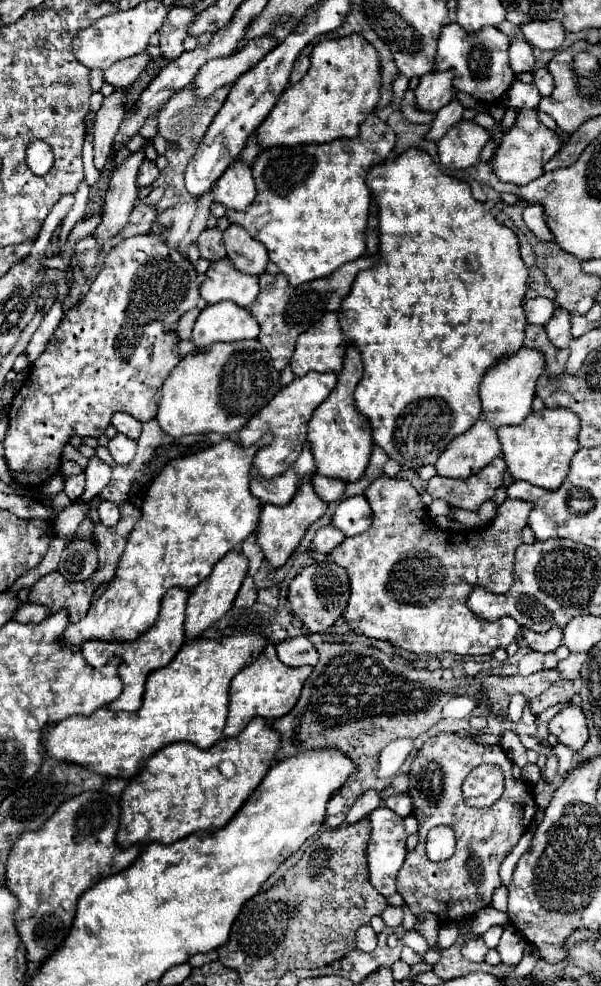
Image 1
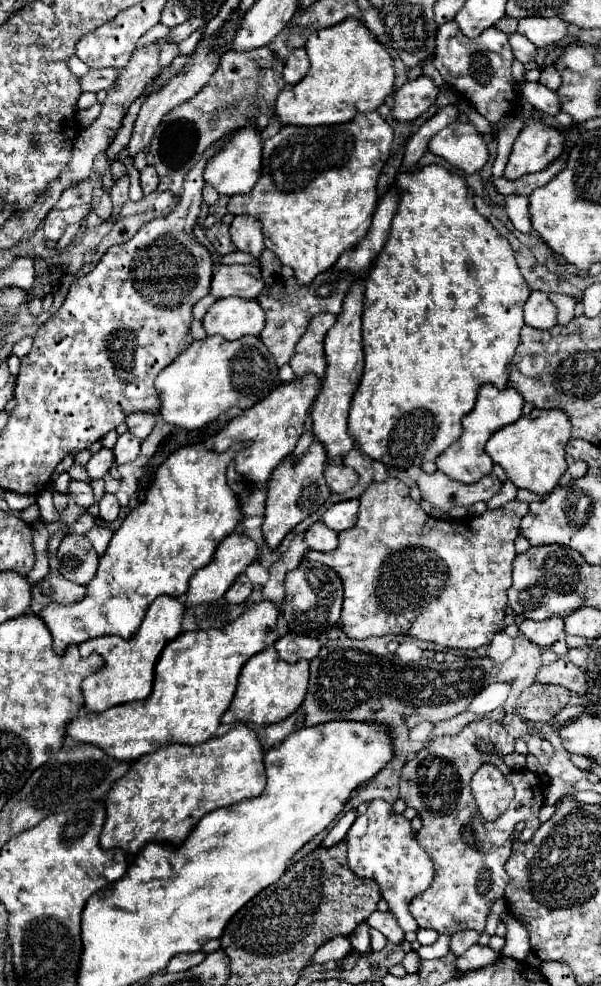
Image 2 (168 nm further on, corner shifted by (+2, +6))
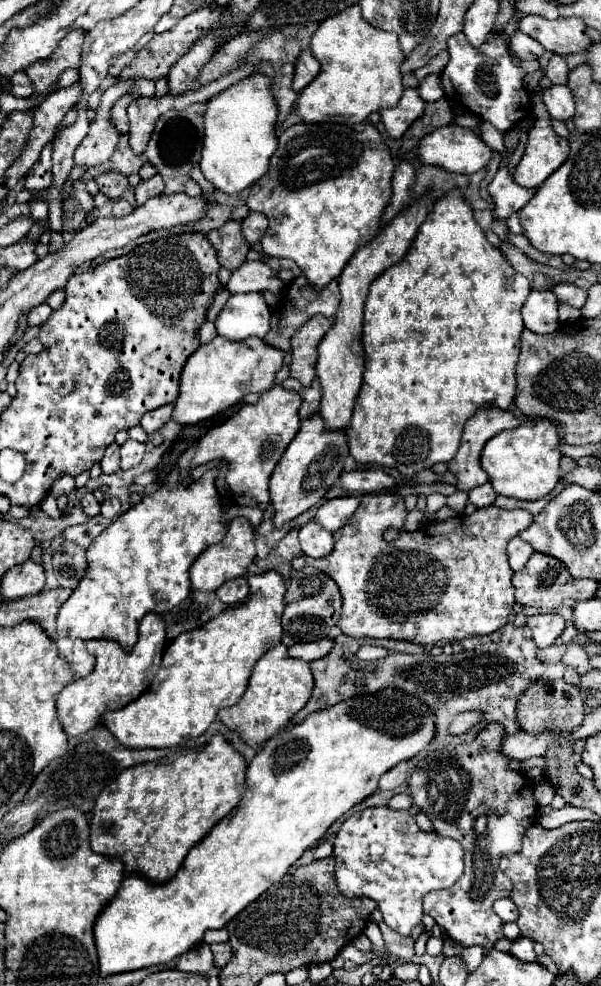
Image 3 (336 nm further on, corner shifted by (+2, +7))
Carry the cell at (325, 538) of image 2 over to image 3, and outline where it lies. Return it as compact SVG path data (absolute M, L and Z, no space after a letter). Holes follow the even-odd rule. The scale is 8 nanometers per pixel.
M310 521L304 527L300 527L298 539L300 539L302 553L308 557L316 557L316 559L328 555L332 551L332 545L334 545L332 533L322 529L316 521Z

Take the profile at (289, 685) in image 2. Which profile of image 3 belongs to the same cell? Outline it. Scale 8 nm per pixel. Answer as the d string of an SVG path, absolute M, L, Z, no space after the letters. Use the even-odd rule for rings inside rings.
M278 643L262 659L258 659L250 677L250 685L240 703L218 711L218 719L230 731L240 733L240 739L246 745L256 747L288 725L288 721L306 705L306 701L312 695L312 689L314 679L308 663L292 659L288 655L288 649L282 643Z

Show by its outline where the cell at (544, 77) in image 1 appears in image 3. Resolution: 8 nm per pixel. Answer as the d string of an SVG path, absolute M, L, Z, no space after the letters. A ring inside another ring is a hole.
M552 55L550 57L548 67L546 67L546 77L552 83L566 83L566 79L568 79L568 67L566 67L564 57L560 57L560 55Z

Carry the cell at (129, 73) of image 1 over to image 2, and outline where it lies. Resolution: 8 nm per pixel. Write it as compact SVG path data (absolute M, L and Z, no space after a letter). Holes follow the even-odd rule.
M102 68L102 70L90 70L86 76L80 78L82 92L100 92L108 90L118 76L116 68Z

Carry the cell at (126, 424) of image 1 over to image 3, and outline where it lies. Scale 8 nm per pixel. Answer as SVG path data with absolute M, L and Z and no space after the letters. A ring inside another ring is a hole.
M174 403L166 405L166 407L160 407L158 411L150 411L150 413L146 413L146 415L142 417L140 425L144 427L144 431L146 431L148 435L152 435L152 433L158 431L166 421L170 421L172 411L174 411Z

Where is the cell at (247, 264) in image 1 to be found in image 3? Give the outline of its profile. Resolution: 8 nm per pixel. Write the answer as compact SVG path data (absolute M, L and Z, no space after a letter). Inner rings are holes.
M250 213L244 221L242 221L242 235L246 237L248 243L258 243L264 235L268 227L268 217L262 213Z

